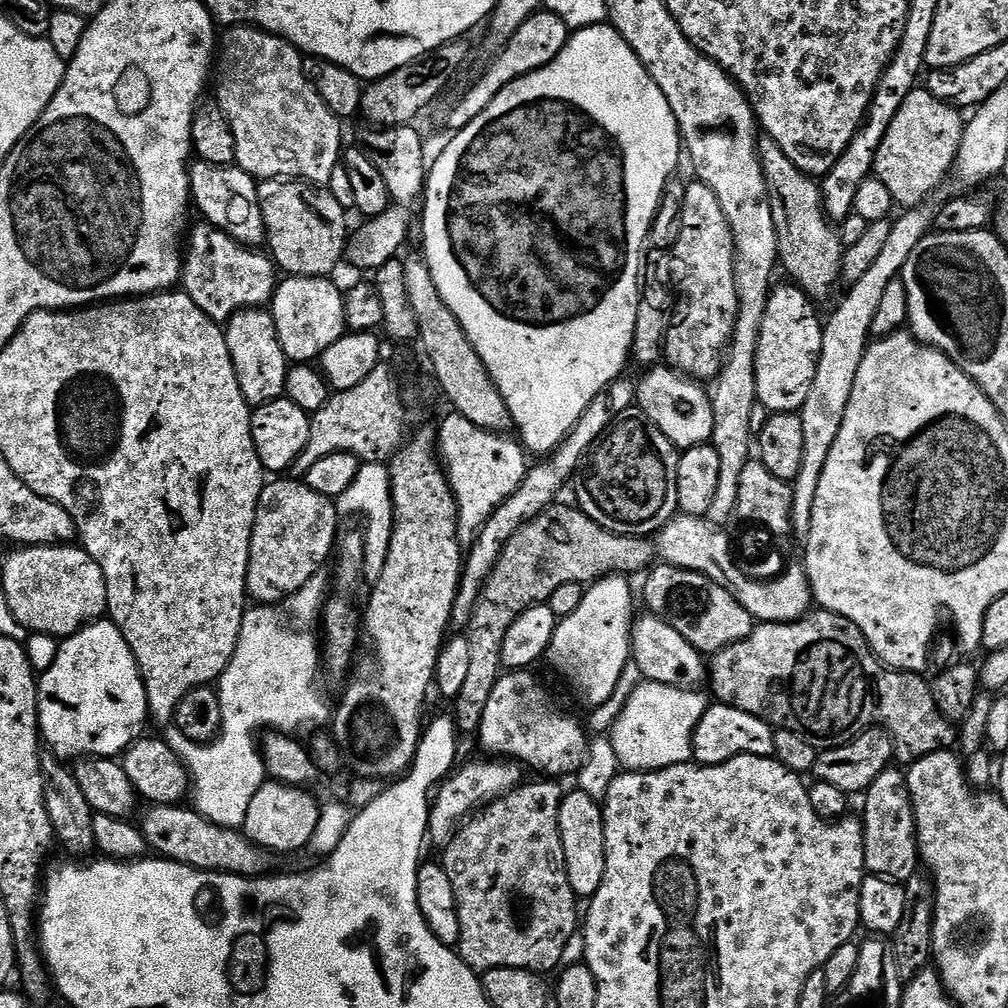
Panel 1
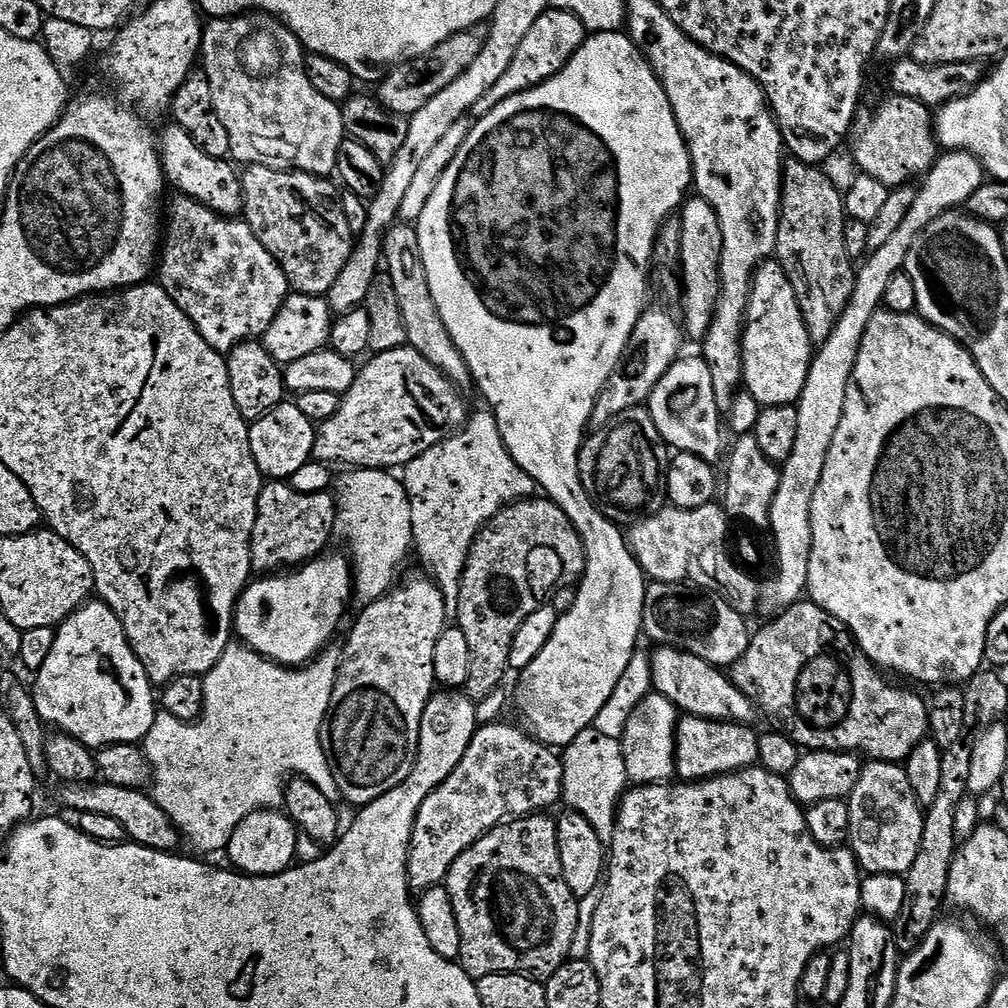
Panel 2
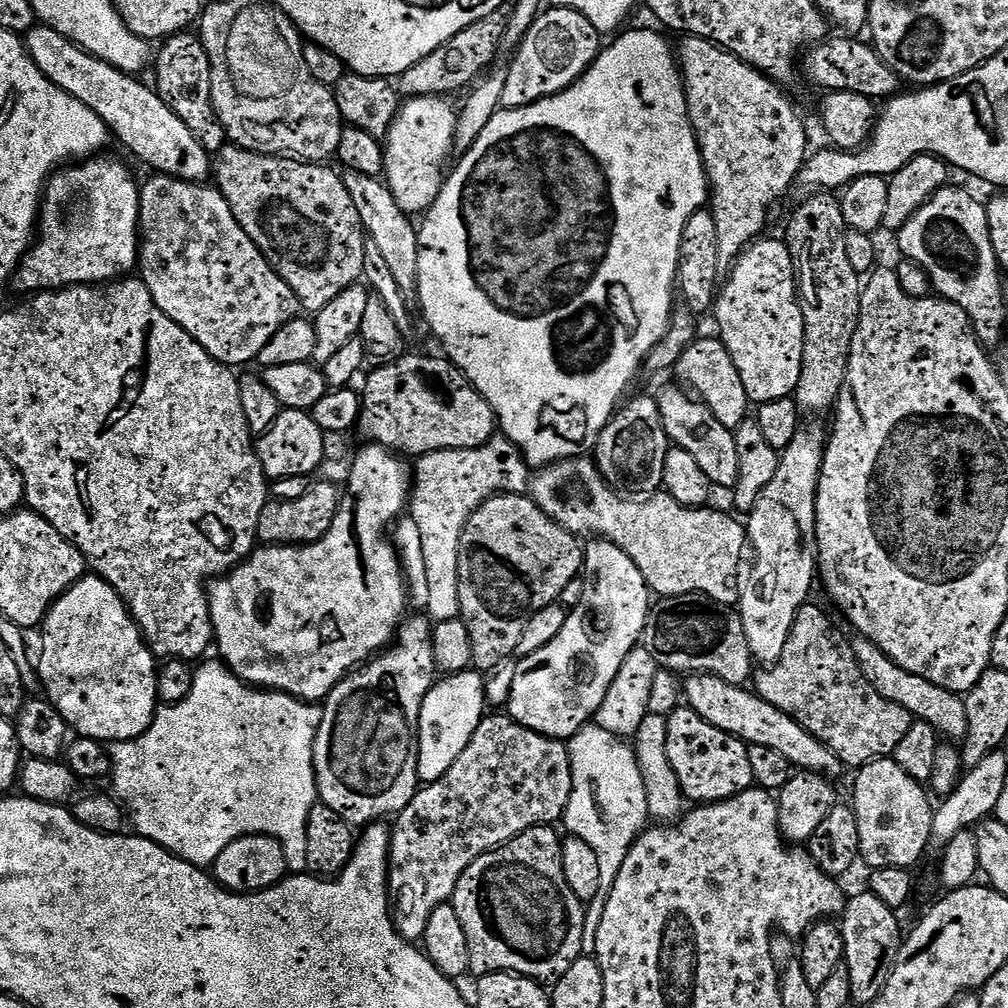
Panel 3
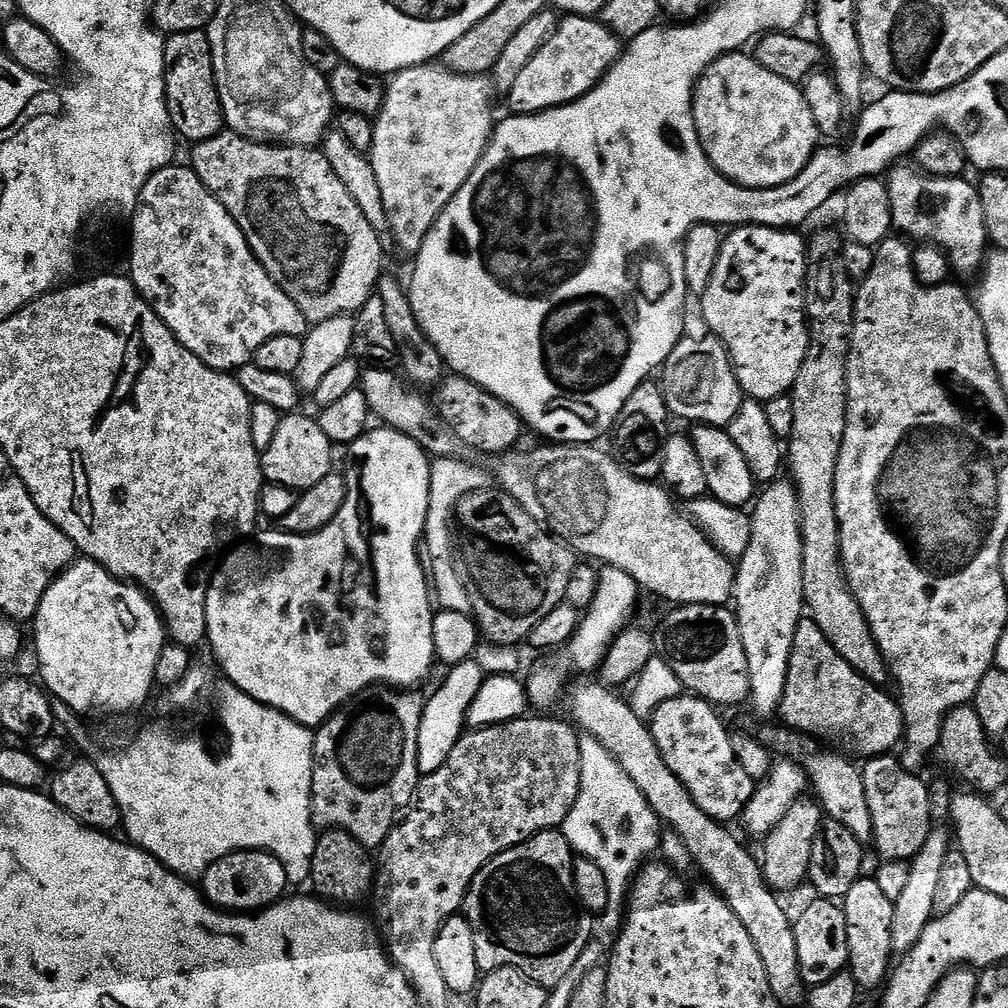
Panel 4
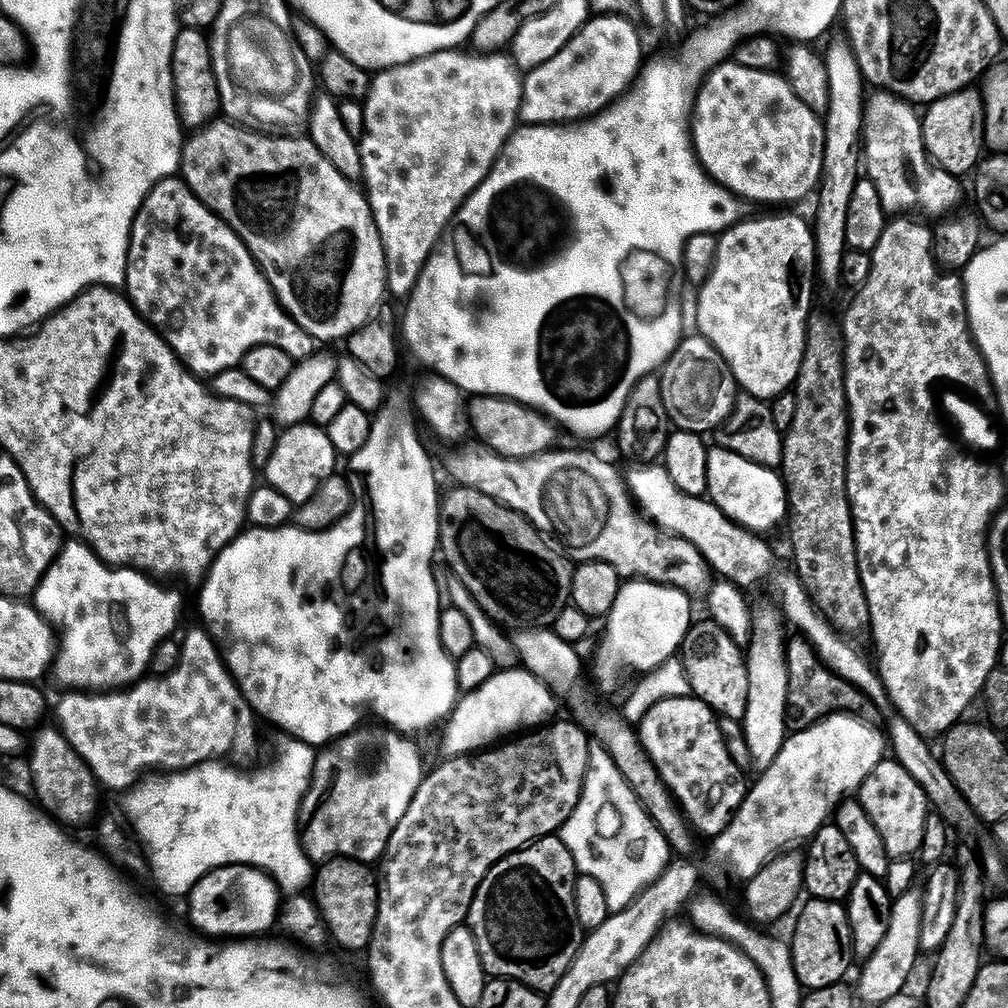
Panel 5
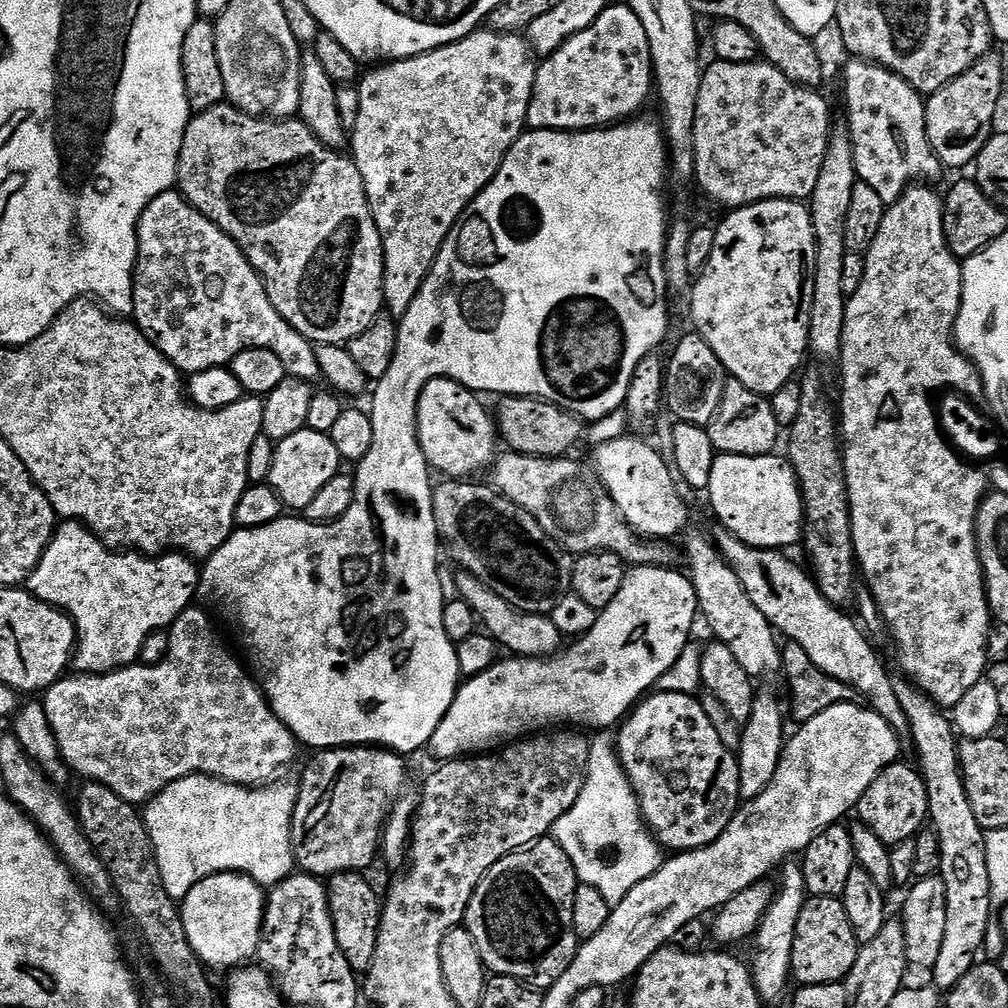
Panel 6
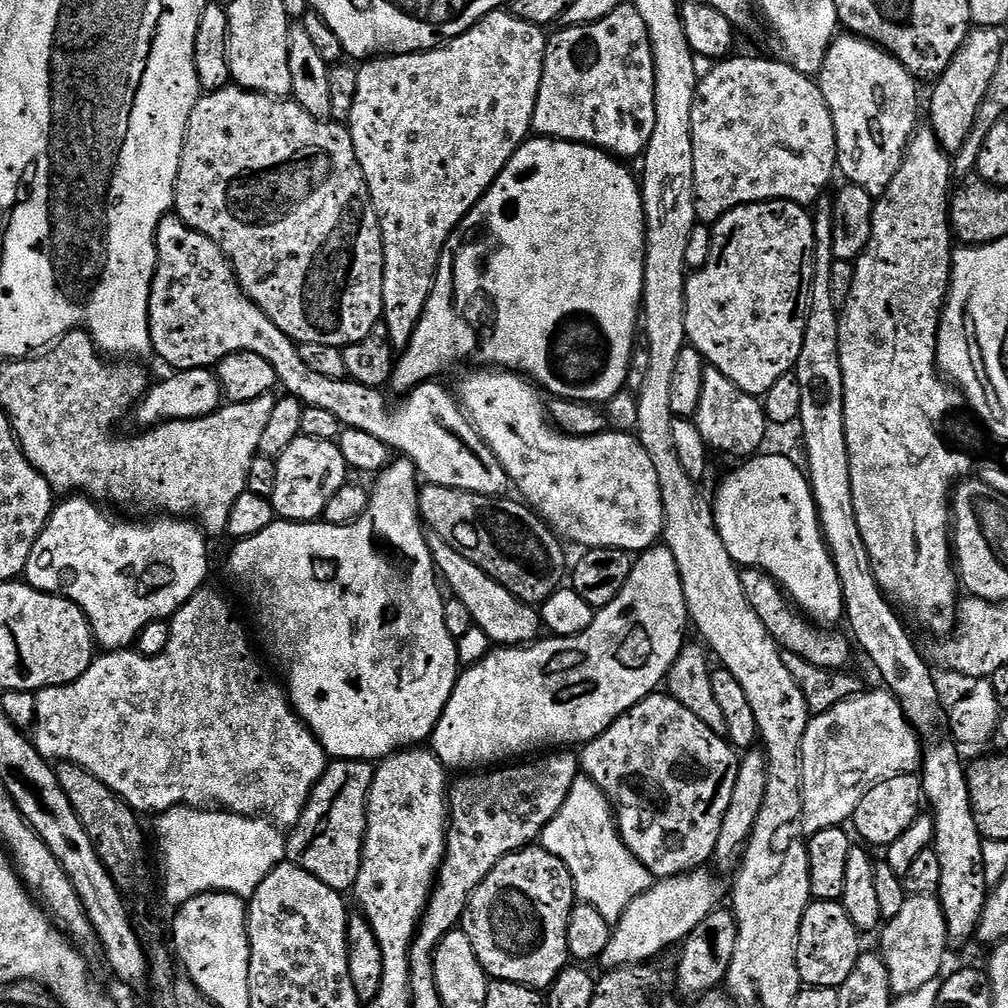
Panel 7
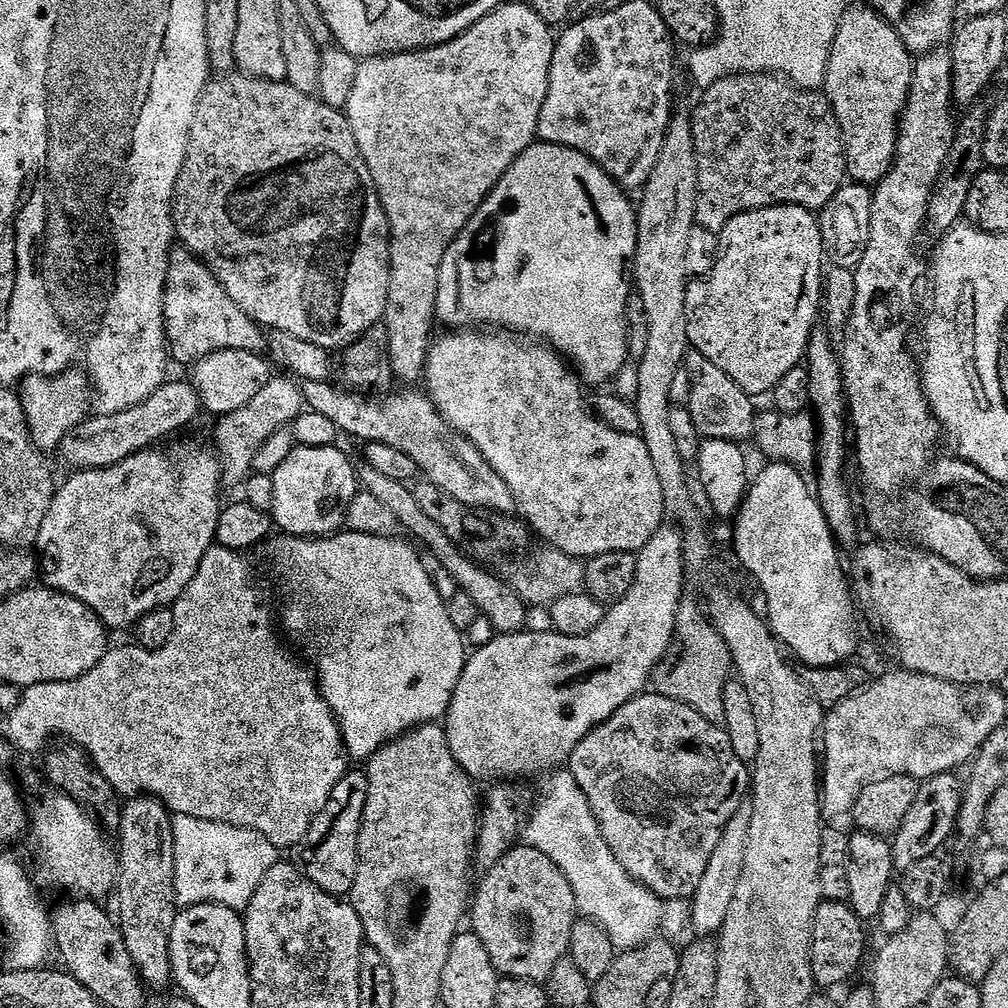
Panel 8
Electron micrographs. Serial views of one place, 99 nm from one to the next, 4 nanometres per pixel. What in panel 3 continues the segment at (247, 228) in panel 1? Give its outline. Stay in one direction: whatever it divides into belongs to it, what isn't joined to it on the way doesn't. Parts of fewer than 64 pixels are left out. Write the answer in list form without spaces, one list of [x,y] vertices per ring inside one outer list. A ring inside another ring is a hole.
[[[37,23],[22,41],[34,66],[45,78],[102,118],[109,133],[115,139],[117,136],[142,163],[149,164],[153,173],[196,184],[207,181],[213,175],[213,157],[204,149],[202,142],[190,134],[182,118],[178,118],[178,114],[162,102],[155,87],[148,85],[147,88],[140,78],[118,70],[110,62],[78,47],[73,40],[67,40],[58,34],[58,30],[45,24]]]

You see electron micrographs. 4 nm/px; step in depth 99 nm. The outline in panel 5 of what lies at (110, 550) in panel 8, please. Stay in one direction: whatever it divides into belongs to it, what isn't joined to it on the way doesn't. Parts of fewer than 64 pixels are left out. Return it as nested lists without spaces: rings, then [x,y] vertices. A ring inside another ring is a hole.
[[[68,542],[36,588],[34,607],[58,633],[58,651],[54,656],[56,680],[64,690],[85,694],[112,694],[145,679],[152,667],[154,650],[169,639],[180,620],[180,598],[159,588],[155,579],[131,568],[113,568],[104,563],[87,544]]]

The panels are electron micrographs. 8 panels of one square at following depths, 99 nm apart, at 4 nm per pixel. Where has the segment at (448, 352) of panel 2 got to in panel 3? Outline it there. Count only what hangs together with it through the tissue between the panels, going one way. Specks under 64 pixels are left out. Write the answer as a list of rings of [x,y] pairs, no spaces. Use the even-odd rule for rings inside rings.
[[[345,171],[343,173],[346,190],[358,206],[358,214],[364,223],[365,233],[370,237],[371,247],[380,255],[388,276],[404,292],[415,293],[418,289],[418,254],[420,253],[420,234],[417,225],[412,225],[413,217],[404,212],[394,202],[394,194],[383,179]]]

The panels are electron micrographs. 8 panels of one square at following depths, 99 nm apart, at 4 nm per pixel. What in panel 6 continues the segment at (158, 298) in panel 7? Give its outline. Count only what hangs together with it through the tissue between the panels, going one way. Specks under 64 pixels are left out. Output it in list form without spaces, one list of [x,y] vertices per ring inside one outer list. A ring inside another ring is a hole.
[[[171,188],[160,194],[158,198],[152,200],[150,206],[143,212],[142,218],[139,219],[137,232],[138,254],[136,256],[136,276],[132,280],[134,306],[132,307],[131,315],[134,317],[134,323],[140,329],[141,334],[173,366],[180,369],[181,373],[191,374],[201,372],[202,370],[210,370],[211,368],[222,368],[231,365],[232,359],[242,350],[246,350],[247,348],[265,348],[266,350],[274,350],[274,354],[278,354],[278,358],[282,358],[282,366],[285,373],[291,379],[306,380],[309,382],[316,382],[316,380],[319,381],[321,379],[316,349],[312,341],[305,338],[302,334],[298,334],[298,330],[294,330],[294,326],[290,326],[290,322],[286,322],[286,318],[282,318],[278,314],[278,310],[274,310],[274,306],[264,289],[263,280],[260,279],[259,274],[250,266],[250,262],[244,256],[243,250],[220,227],[215,226],[205,215],[202,215],[200,211],[189,204],[179,191]],[[438,377],[431,380],[422,390],[416,407],[416,439],[420,442],[420,452],[426,458],[429,469],[435,470],[444,478],[472,478],[475,472],[491,469],[497,455],[498,429],[493,417],[484,409],[479,395],[472,389],[462,386],[457,380]]]

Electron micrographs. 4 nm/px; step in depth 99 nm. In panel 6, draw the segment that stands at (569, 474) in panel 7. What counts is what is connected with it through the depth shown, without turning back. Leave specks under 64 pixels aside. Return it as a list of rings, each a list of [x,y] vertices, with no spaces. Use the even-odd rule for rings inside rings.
[[[628,436],[597,446],[594,463],[596,476],[610,494],[616,511],[636,535],[645,538],[676,536],[688,524],[688,508],[676,489],[678,482],[673,469],[655,447],[651,448],[644,441],[647,439]]]

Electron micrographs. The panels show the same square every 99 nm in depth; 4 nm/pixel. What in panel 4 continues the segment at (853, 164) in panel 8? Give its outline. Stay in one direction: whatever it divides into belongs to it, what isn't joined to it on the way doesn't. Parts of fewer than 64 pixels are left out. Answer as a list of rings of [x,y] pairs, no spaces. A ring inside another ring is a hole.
[[[908,162],[897,163],[886,176],[888,201],[892,207],[893,229],[913,241],[933,244],[935,248],[943,250],[952,264],[953,273],[960,275],[961,272],[964,276],[972,276],[976,272],[977,275],[983,269],[986,257],[990,252],[990,241],[982,214],[979,187],[975,183],[971,184],[968,178],[958,176],[933,176],[930,178],[927,172],[911,163],[908,163],[909,165],[904,163]]]

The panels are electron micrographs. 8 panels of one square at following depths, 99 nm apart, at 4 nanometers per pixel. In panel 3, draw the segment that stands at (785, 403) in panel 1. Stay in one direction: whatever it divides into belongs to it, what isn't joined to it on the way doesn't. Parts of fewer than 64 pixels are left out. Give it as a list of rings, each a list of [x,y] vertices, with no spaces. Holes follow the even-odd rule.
[[[761,238],[756,243],[751,244],[740,257],[736,259],[736,264],[732,267],[732,271],[727,273],[726,280],[728,285],[719,289],[718,295],[714,301],[714,313],[716,312],[716,324],[720,327],[718,333],[719,339],[723,341],[726,350],[729,351],[730,358],[733,359],[734,366],[737,367],[738,373],[741,374],[742,385],[744,385],[749,401],[755,402],[757,405],[766,402],[774,402],[778,398],[786,398],[792,396],[798,386],[798,378],[802,374],[802,346],[804,345],[804,312],[800,309],[800,298],[798,295],[798,285],[796,282],[796,267],[792,261],[792,255],[788,249],[787,243],[783,239],[768,240],[769,238]]]

